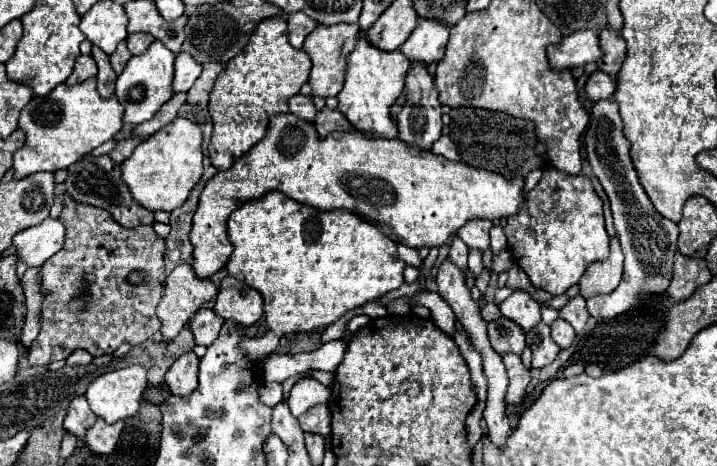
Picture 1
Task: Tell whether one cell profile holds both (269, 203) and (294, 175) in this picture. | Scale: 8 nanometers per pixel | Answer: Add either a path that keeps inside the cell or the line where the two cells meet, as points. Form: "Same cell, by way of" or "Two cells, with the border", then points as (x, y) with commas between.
Two cells, with the border (232, 215), (247, 201), (258, 199), (261, 195), (269, 193), (269, 191), (278, 190), (299, 203), (304, 203), (318, 209)

